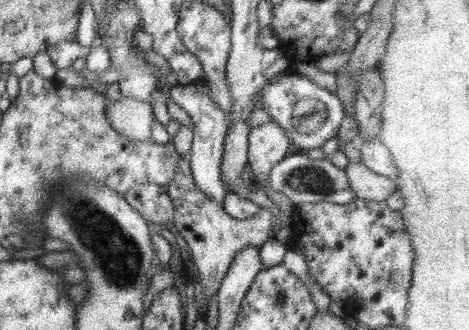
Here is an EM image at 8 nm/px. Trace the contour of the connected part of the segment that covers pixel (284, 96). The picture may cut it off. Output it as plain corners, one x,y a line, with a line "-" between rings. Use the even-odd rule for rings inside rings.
293,69
291,74
282,72
274,75
262,88
263,116
276,121
297,149
315,149
328,139
337,137
345,110
343,103
334,93
322,89
312,79
296,73

